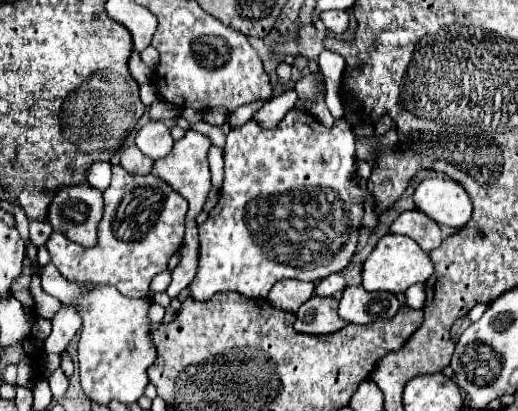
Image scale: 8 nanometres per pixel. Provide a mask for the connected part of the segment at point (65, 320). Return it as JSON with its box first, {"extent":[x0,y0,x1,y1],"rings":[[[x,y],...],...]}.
{"extent":[45,305,81,353],"rings":[[[61,305],[61,309],[53,315],[53,331],[45,339],[47,353],[63,353],[71,337],[81,327],[81,315],[73,305]]]}

